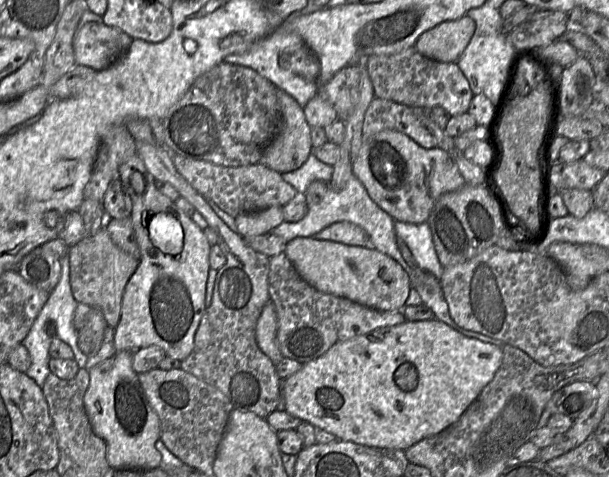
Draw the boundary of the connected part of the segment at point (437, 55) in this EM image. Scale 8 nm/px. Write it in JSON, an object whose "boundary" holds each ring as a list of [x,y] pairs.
{"boundary":[[[467,16],[444,21],[421,34],[414,48],[433,60],[456,62],[469,44],[475,29],[475,21]]]}

